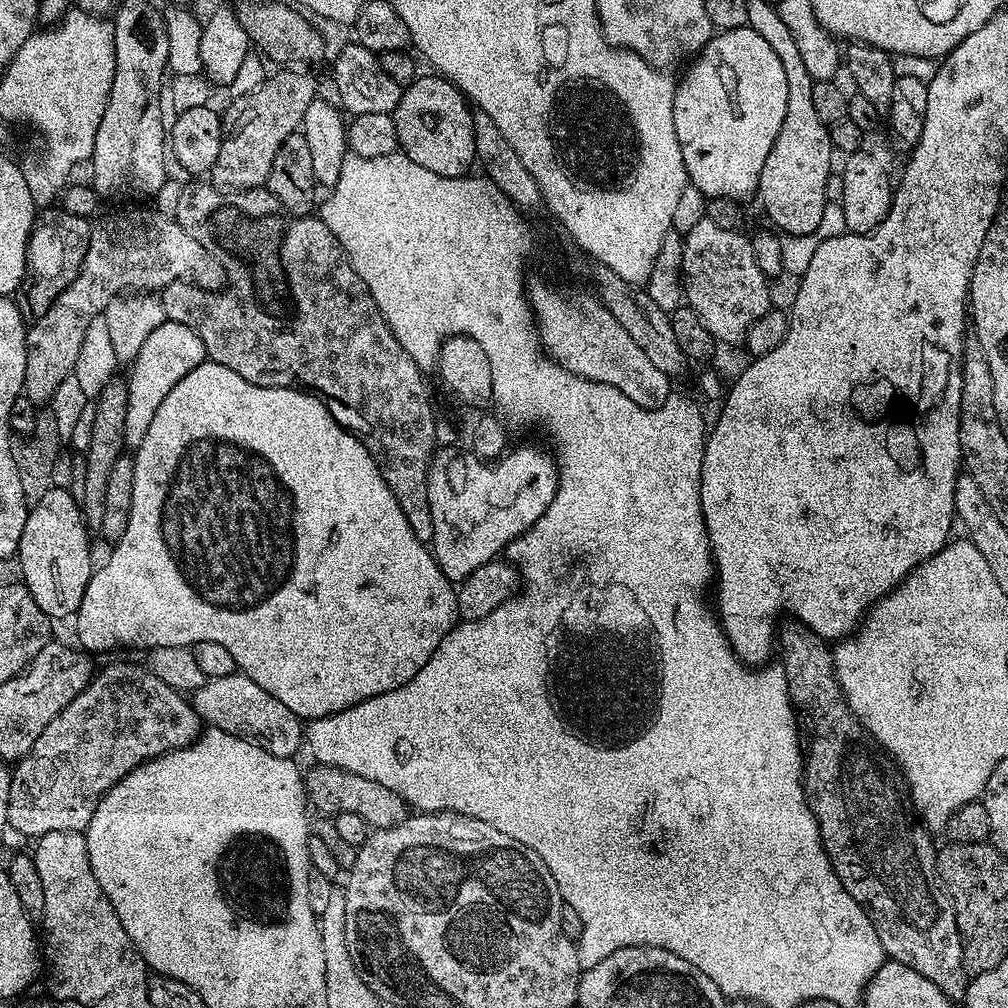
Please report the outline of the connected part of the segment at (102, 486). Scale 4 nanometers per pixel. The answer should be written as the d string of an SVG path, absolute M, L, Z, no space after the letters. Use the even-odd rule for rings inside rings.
M117 374L113 376L110 382L106 382L106 386L102 386L102 394L96 397L94 407L96 413L92 416L92 429L88 432L88 445L86 451L90 454L90 458L82 458L82 468L84 468L84 500L79 501L81 515L89 533L101 533L104 505L106 503L106 485L110 479L110 469L114 467L114 462L118 462L118 458L125 451L124 431L126 430L126 398L128 397L128 381L123 375Z

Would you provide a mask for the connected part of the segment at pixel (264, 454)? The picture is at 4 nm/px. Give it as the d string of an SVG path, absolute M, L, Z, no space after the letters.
M205 359L204 363L194 370L190 370L190 374L186 374L186 378L182 378L182 382L178 382L178 386L174 386L174 390L170 390L170 394L166 394L166 398L162 398L162 406L158 406L158 410L150 422L150 430L146 434L146 438L142 438L142 446L138 446L134 450L134 506L130 510L129 525L126 526L124 536L111 551L112 557L101 568L99 565L93 571L92 577L89 578L89 584L85 588L85 594L82 595L81 606L74 615L76 636L80 639L78 644L83 651L97 654L96 652L108 652L111 648L151 650L153 648L186 648L198 642L218 642L218 646L223 646L230 653L230 658L234 658L237 669L243 675L258 682L258 686L262 686L262 690L266 690L266 694L278 698L278 702L282 702L282 706L286 706L286 710L290 710L304 722L317 720L332 712L341 712L358 702L369 700L378 694L386 694L390 690L410 682L410 678L414 678L414 674L418 674L418 670L422 670L422 666L426 666L426 662L430 662L434 650L438 650L438 646L446 638L450 629L456 627L458 623L457 589L454 587L453 581L448 580L446 574L442 574L442 570L436 565L436 557L432 555L429 545L422 543L414 534L414 530L410 530L410 524L406 522L406 516L402 514L402 506L398 506L398 500L394 498L390 486L386 486L386 480L382 478L382 474L378 470L374 458L368 453L368 447L365 446L363 440L341 426L330 414L330 410L319 396L298 388L254 386L250 382L246 382L246 378L242 378L242 374L234 374L234 370L221 364L215 364L213 360L209 359Z

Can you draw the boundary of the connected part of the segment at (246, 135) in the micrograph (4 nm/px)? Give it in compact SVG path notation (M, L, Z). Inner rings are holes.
M304 70L277 71L280 73L269 75L261 87L231 101L233 104L229 106L228 113L225 111L222 116L222 150L218 150L218 162L214 162L210 173L217 185L228 190L267 185L278 146L282 146L282 142L286 142L286 138L303 125L306 106L310 106L310 102L318 96L315 78L308 72L300 71Z

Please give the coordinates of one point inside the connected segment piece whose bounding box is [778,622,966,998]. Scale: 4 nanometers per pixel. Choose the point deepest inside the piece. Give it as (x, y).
(877, 844)

